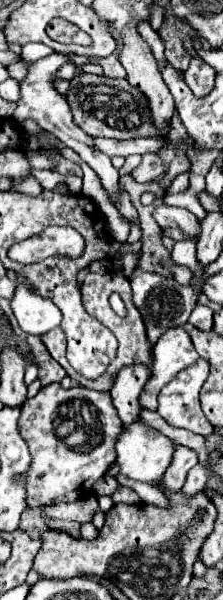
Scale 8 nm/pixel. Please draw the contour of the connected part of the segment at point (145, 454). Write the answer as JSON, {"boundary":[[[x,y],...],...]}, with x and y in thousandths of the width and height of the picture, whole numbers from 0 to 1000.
{"boundary":[[[628,700],[619,707],[592,707],[583,713],[556,713],[547,730],[529,730],[520,737],[520,773],[538,777],[538,790],[556,790],[583,800],[610,803],[646,803],[673,810],[717,810],[726,793],[744,787],[744,780],[771,773],[771,760],[780,760],[780,740],[762,730],[744,730],[735,723],[717,723],[691,713],[646,710]]]}

